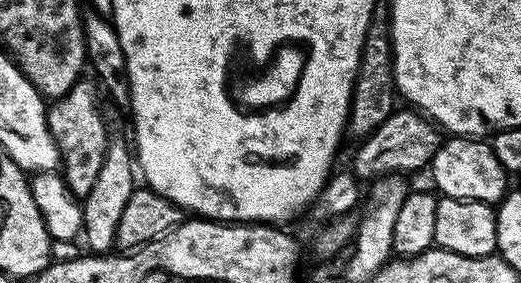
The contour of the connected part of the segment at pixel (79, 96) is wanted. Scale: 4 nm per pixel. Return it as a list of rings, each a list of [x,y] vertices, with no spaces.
[[[80,81],[66,95],[57,96],[46,108],[48,129],[61,155],[61,174],[72,193],[79,197],[85,197],[92,185],[96,185],[111,136],[111,132],[106,131],[106,119],[98,108],[98,95],[93,85],[86,82]]]

